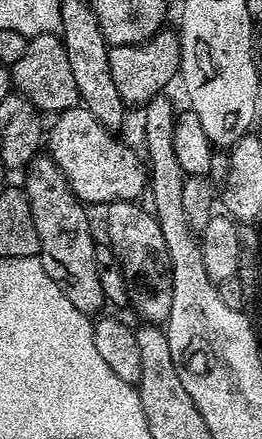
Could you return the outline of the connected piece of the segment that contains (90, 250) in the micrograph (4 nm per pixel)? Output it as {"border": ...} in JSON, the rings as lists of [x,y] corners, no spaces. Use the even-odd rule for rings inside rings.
{"border":[[[49,155],[33,158],[22,177],[21,188],[27,194],[33,211],[33,223],[37,226],[38,257],[49,279],[65,291],[65,299],[69,299],[77,311],[88,315],[102,314],[103,305],[106,306],[108,300],[99,278],[99,260],[95,254],[97,238],[91,234],[88,206],[69,187],[67,176]]]}

